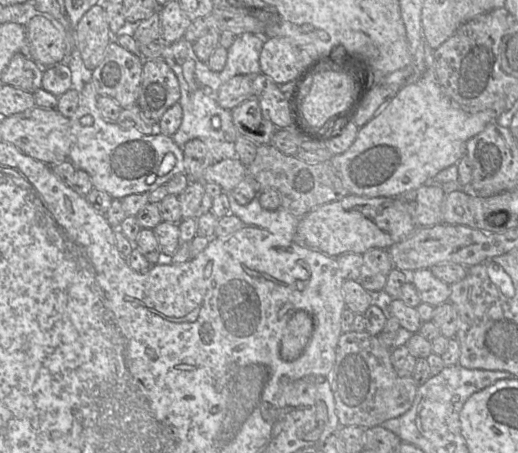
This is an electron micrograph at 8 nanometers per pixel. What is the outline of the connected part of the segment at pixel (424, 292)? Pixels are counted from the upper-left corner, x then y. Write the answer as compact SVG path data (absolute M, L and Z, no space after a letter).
M421 269L409 274L422 303L437 307L449 301L451 285L436 278L430 269Z

